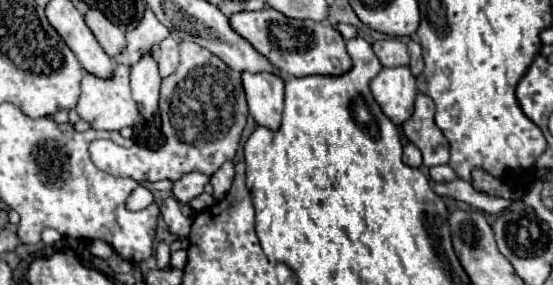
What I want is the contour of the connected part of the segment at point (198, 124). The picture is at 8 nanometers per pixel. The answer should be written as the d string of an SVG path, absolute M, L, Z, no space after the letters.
M184 41L180 43L180 65L176 73L162 81L158 113L164 119L164 131L168 137L164 147L158 151L150 151L140 145L126 149L108 139L98 139L90 145L92 163L110 175L130 177L136 181L176 181L190 171L212 175L224 161L234 159L248 119L240 73L230 69L208 49L192 41Z

